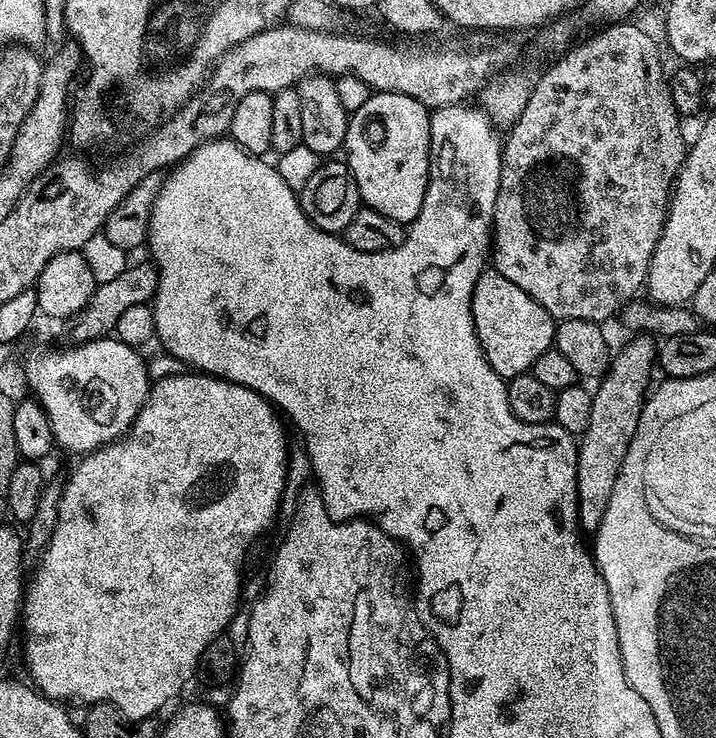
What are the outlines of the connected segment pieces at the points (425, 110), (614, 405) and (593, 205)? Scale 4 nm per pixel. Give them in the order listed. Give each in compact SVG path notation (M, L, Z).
M373 92L372 96L366 102L366 106L358 106L356 112L351 113L348 118L348 129L346 130L346 138L342 149L343 155L346 157L348 169L352 172L354 182L358 182L358 190L360 191L361 201L367 207L378 210L378 214L386 214L386 218L394 218L399 224L409 225L416 215L422 210L422 202L426 198L426 186L428 185L428 155L430 154L430 126L432 125L432 117L430 109L422 102L418 102L414 98L410 98L406 94L398 94L397 92Z
M636 334L631 338L621 352L619 349L613 355L611 368L595 385L590 422L578 440L576 518L579 527L588 534L594 534L598 526L602 526L614 482L618 482L618 470L622 470L622 458L626 458L626 450L630 450L634 430L638 430L638 418L653 383L652 368L654 372L658 364L658 344L651 335Z
M614 22L609 26L603 27L597 36L592 36L589 40L581 39L575 43L568 51L565 51L554 64L550 65L548 69L539 77L535 77L532 93L530 94L530 102L526 102L526 110L522 110L522 114L516 119L515 124L511 125L509 136L506 136L506 141L503 143L504 149L504 162L502 164L502 174L500 175L500 185L498 186L498 202L494 206L494 218L492 219L492 238L490 248L490 260L493 264L495 271L501 272L505 278L510 282L514 282L522 290L526 290L526 294L530 294L530 298L534 298L534 302L538 302L549 312L557 321L573 320L574 318L582 318L583 320L595 320L597 322L605 322L617 315L620 310L629 301L637 299L638 293L636 292L645 287L648 279L648 267L652 261L652 255L656 249L656 243L660 237L660 231L664 228L664 217L668 214L668 201L670 193L674 187L675 181L680 168L684 165L684 157L686 155L686 140L684 144L684 132L680 129L682 117L676 110L676 105L672 103L672 93L666 87L666 72L664 76L664 68L660 65L660 48L656 45L656 40L644 28L639 28L636 24L628 24L632 22Z

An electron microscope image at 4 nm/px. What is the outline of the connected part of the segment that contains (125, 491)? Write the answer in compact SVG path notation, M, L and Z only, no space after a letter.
M180 370L177 376L164 376L160 381L153 383L148 389L146 402L140 408L140 413L136 415L136 421L129 426L128 431L115 440L112 444L98 449L96 452L89 452L79 461L80 464L68 476L68 481L64 480L63 492L60 495L60 505L57 510L57 524L53 528L52 537L42 552L38 563L35 565L36 573L32 576L32 581L27 581L22 597L22 632L24 628L24 664L28 667L31 683L35 685L41 696L47 696L49 700L57 702L83 702L91 706L101 702L113 704L116 709L126 718L137 722L148 722L153 719L152 715L159 710L163 704L168 704L184 688L184 683L192 676L192 671L196 668L196 663L201 663L204 652L212 644L217 636L227 629L229 622L237 619L238 612L236 607L240 604L240 571L244 568L244 559L248 556L248 547L255 542L256 536L260 536L276 520L276 511L280 508L280 499L284 496L284 487L288 484L288 440L284 437L284 428L280 425L281 417L277 409L262 394L250 390L241 384L235 384L229 380L224 380L220 376L210 376L199 370Z

